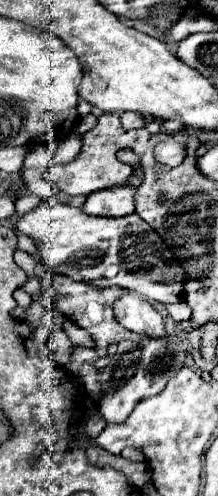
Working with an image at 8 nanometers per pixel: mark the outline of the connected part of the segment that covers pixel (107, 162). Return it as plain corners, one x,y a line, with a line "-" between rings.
103,114
99,116
99,122
93,130
85,132
81,136
81,152
73,162
67,164
51,164
49,170
43,174
47,182
55,182
59,186
59,192
65,196
75,196
75,194
93,194
101,188
109,188
113,184
128,183
135,170
128,164
123,164
117,160
117,152
123,148
129,148
129,138
131,130
123,130
119,116
117,114

